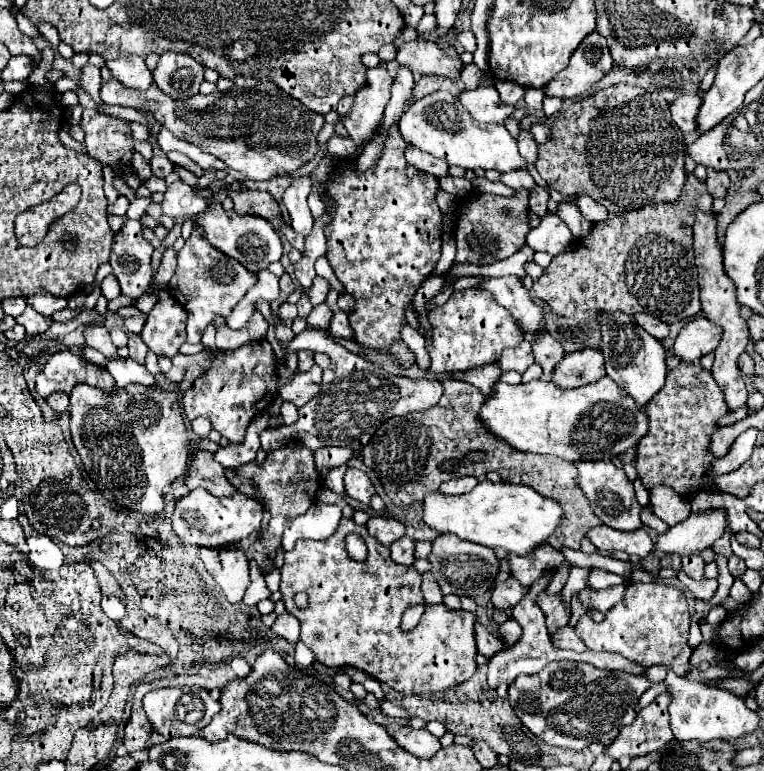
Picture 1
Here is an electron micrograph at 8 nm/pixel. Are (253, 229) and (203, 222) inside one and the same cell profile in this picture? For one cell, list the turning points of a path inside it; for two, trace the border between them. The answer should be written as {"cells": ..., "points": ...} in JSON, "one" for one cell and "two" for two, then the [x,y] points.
{"cells":"one","points":[[228,228]]}

